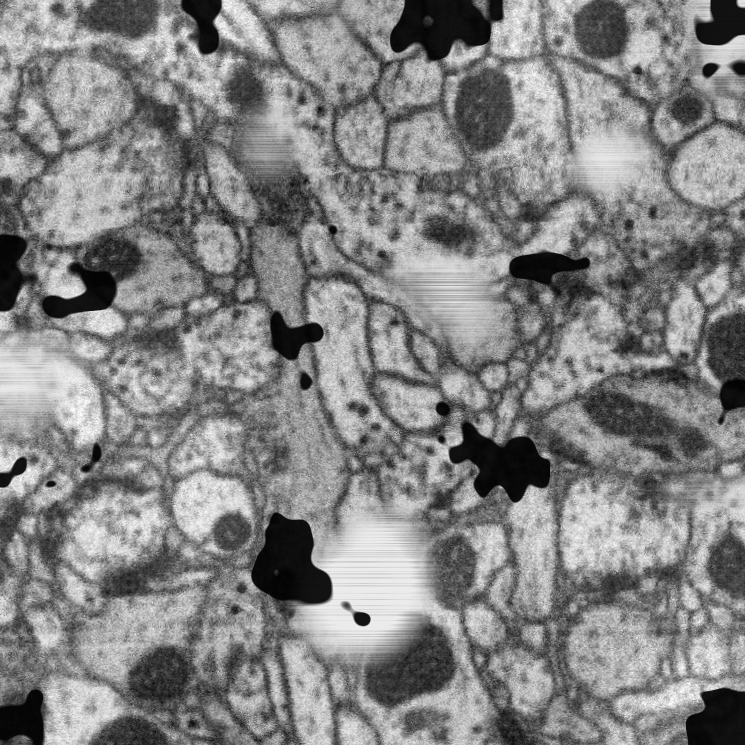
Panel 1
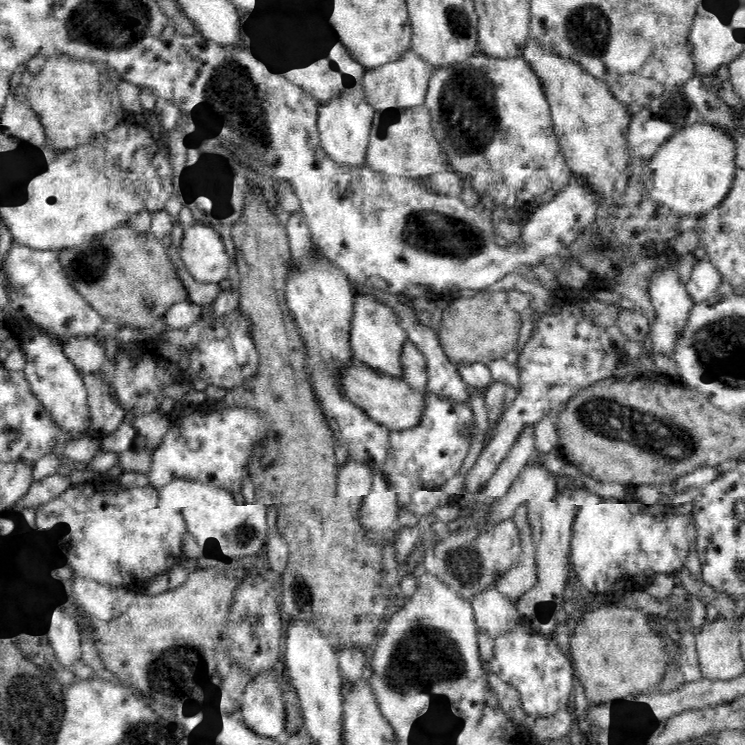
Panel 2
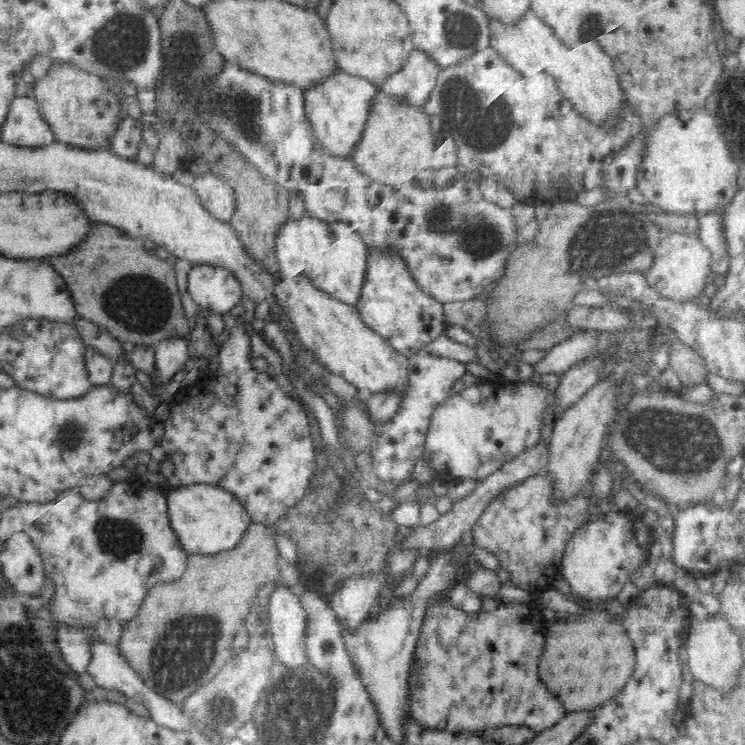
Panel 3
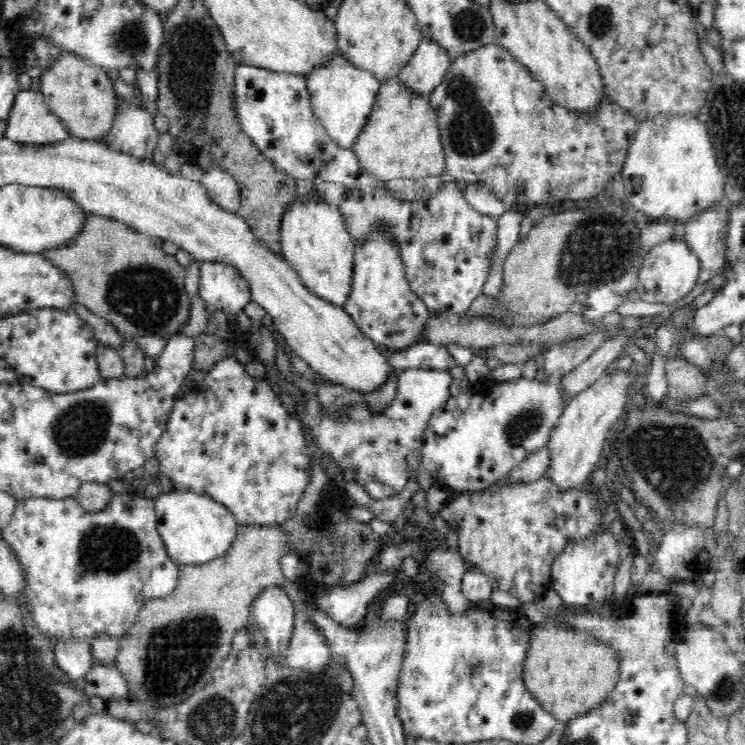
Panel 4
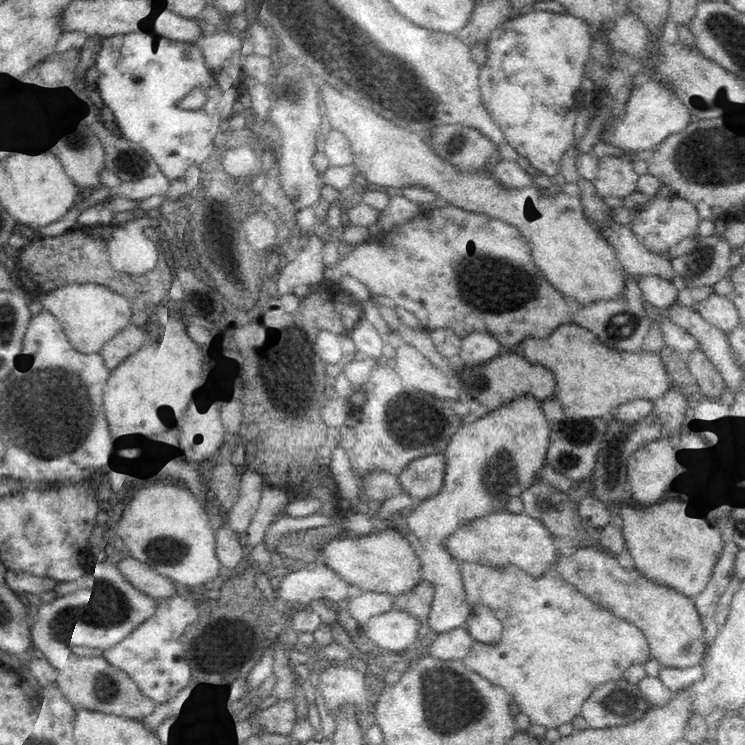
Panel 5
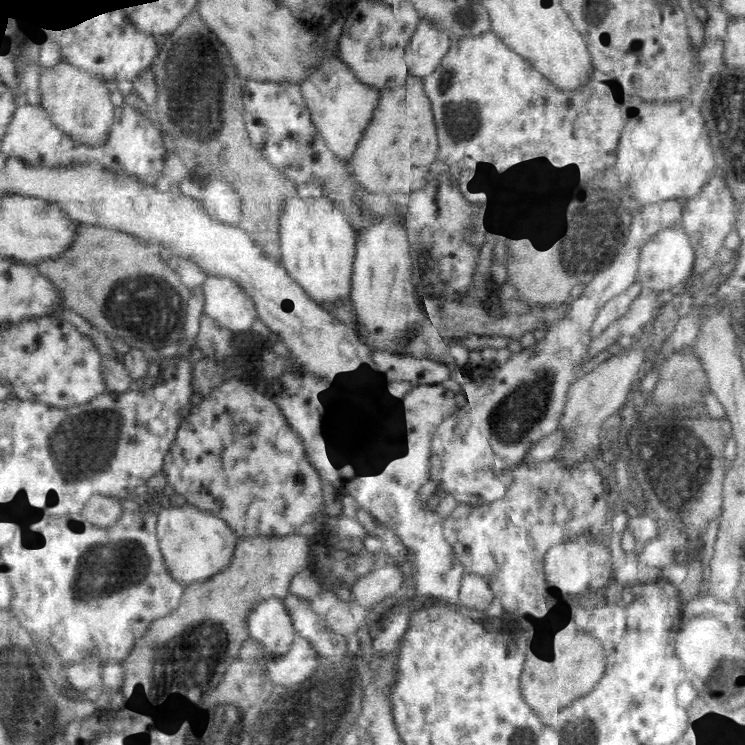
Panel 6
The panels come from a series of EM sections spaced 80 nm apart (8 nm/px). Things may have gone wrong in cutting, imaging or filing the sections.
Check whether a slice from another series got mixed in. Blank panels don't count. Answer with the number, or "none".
5

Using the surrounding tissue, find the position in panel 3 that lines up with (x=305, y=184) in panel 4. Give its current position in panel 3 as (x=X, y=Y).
(x=297, y=191)

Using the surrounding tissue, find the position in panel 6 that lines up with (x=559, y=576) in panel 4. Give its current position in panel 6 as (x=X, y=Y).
(x=556, y=563)

